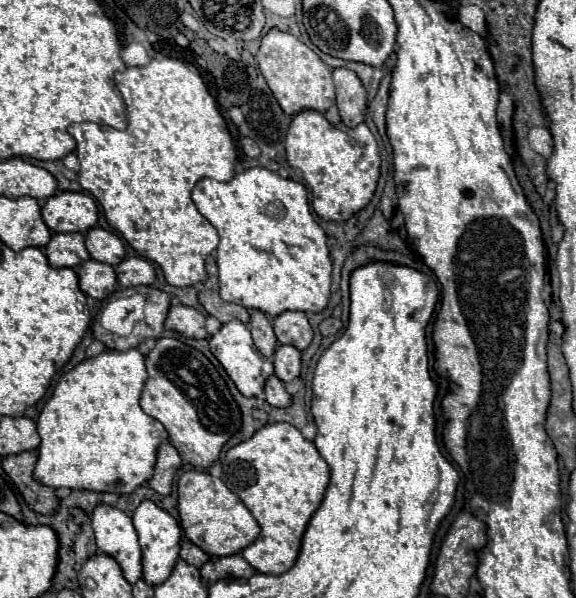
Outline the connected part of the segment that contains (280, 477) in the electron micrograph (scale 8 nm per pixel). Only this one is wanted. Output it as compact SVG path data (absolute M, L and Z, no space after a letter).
M269 423L251 439L231 447L223 459L223 483L237 493L257 519L261 533L243 549L243 557L261 573L281 575L289 571L299 555L305 527L317 511L329 485L329 465L305 439L297 427L289 423Z

